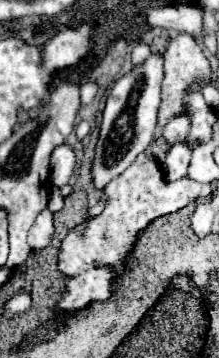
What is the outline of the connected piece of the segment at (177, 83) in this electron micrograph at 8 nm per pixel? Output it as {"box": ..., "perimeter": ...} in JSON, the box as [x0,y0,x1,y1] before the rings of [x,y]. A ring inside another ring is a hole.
{"box":[158,34,200,124],"perimeter":[[[178,34],[166,46],[166,76],[162,82],[162,104],[158,112],[158,124],[166,122],[170,114],[182,110],[182,98],[186,98],[186,82],[200,74],[200,48],[190,34]]]}

